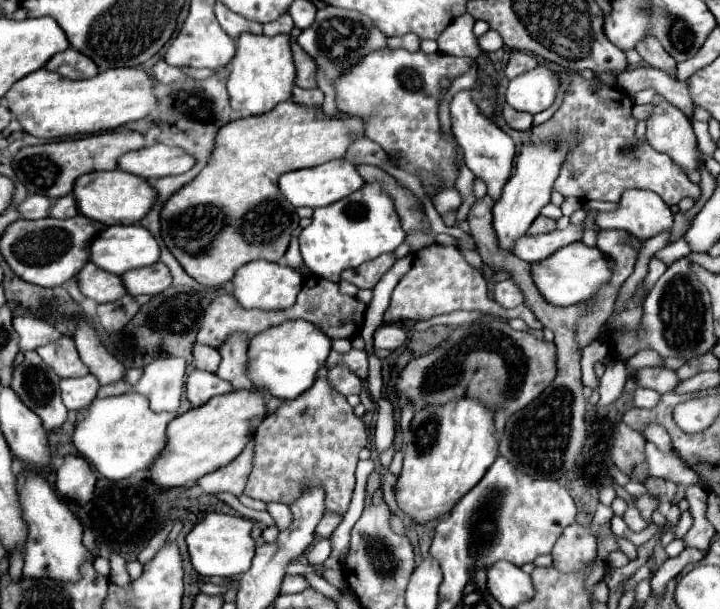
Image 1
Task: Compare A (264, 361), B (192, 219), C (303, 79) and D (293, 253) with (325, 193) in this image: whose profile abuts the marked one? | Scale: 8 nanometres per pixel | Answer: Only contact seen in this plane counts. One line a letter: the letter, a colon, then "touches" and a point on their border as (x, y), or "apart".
A: apart
B: touches (295, 170)
C: apart
D: apart

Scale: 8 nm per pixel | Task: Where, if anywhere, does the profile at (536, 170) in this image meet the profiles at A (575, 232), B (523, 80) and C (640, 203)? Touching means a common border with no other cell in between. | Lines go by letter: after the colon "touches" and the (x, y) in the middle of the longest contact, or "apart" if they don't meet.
A: touches (516, 241)
B: apart
C: apart

